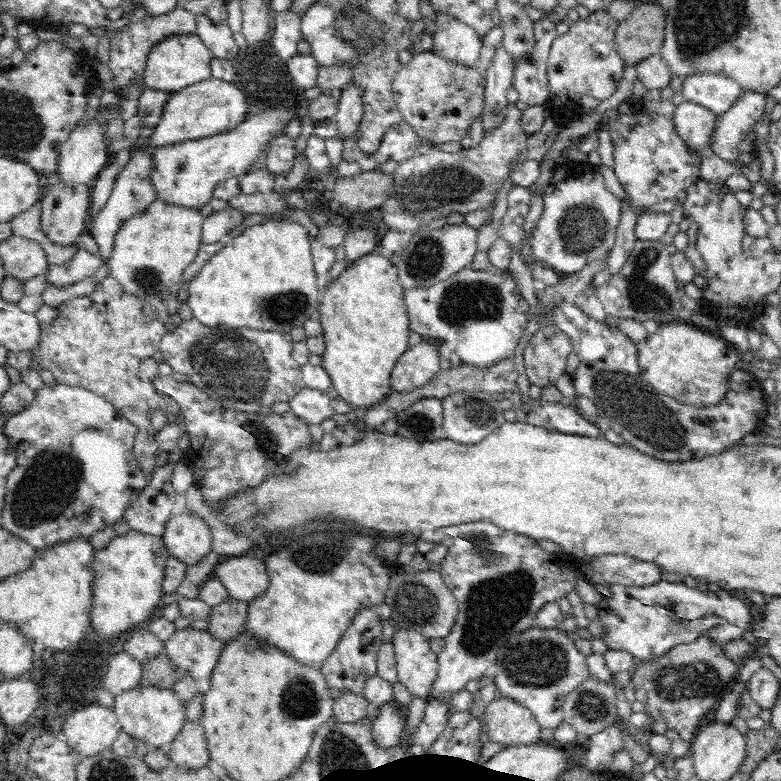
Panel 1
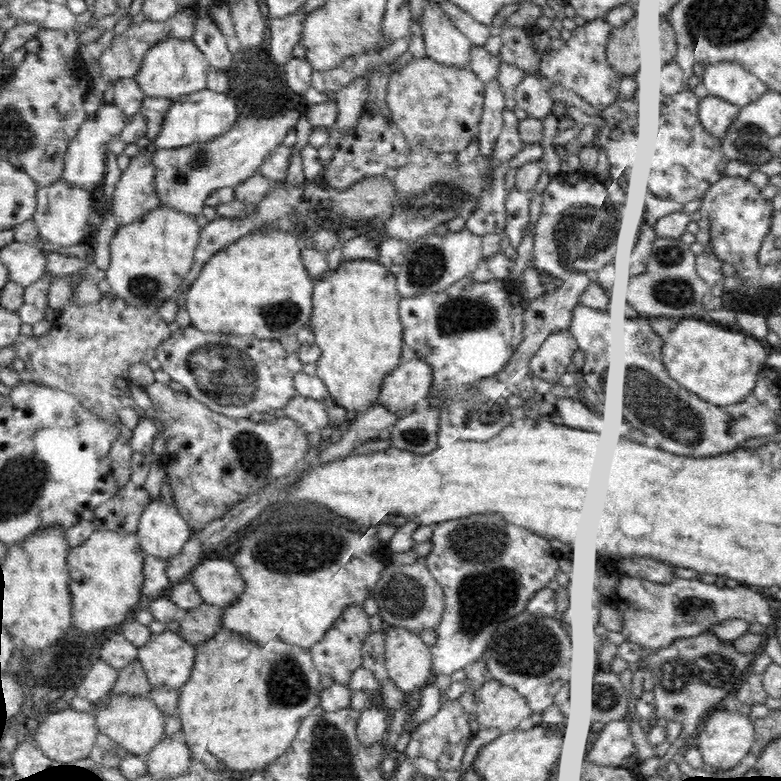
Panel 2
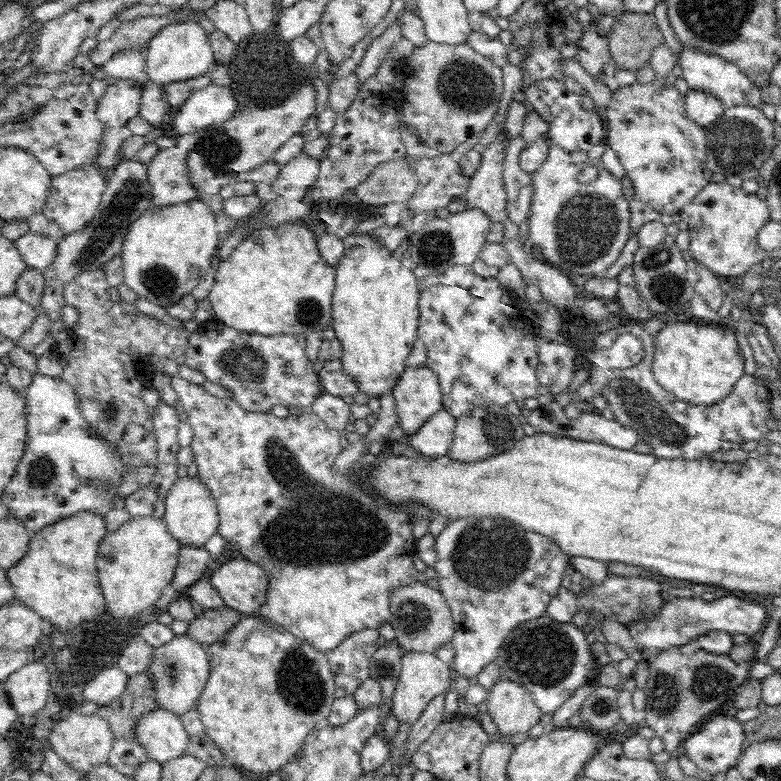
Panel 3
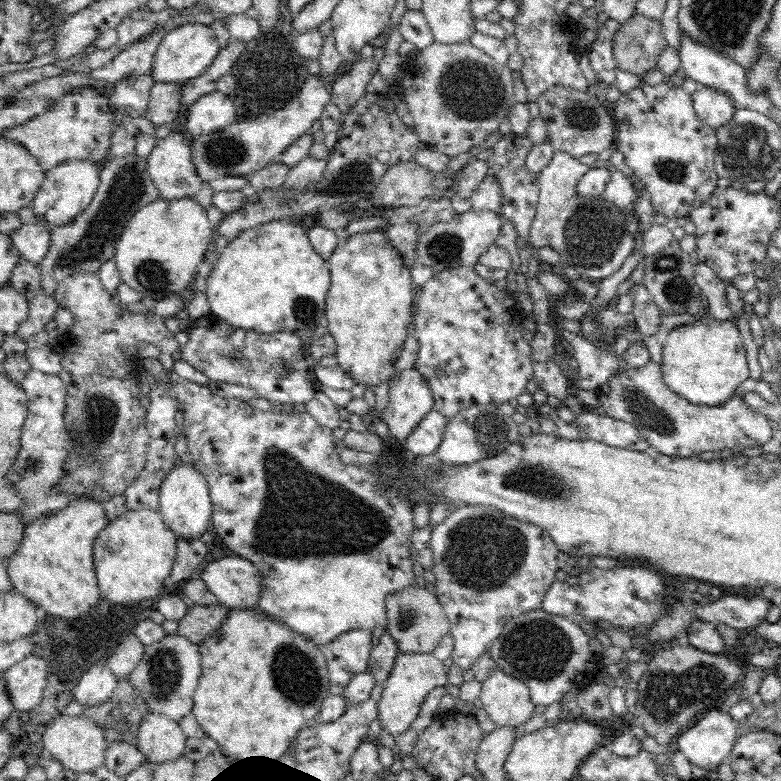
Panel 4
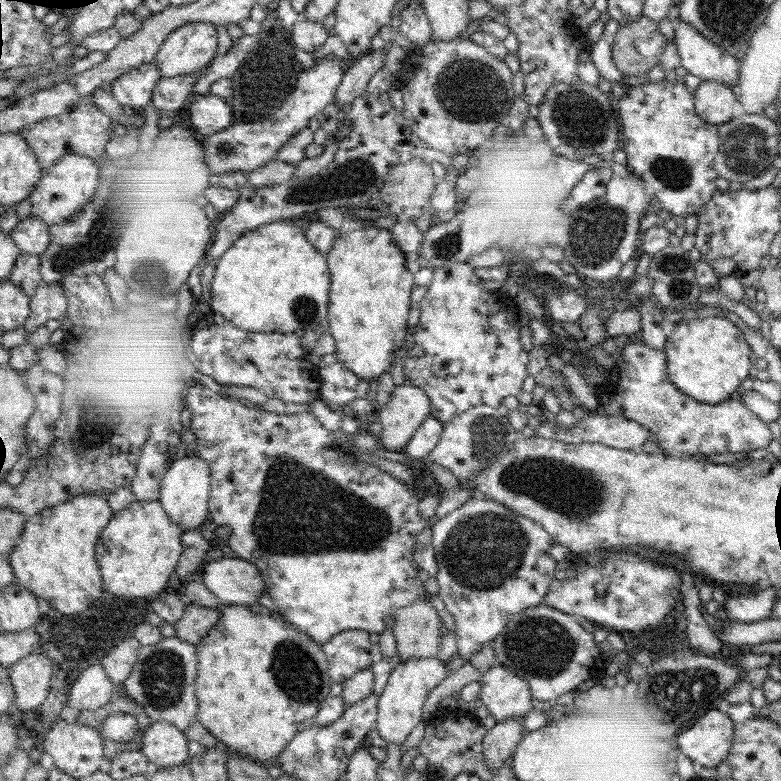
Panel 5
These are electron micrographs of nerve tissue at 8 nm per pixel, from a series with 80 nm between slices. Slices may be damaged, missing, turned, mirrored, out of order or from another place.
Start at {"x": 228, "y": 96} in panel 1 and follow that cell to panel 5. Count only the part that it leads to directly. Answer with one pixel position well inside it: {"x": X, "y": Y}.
{"x": 210, "y": 114}

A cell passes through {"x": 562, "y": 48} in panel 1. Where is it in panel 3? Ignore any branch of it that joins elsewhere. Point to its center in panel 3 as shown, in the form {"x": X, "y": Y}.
{"x": 593, "y": 52}

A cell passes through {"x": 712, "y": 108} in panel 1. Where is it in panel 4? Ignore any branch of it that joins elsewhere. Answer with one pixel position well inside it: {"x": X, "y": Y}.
{"x": 708, "y": 68}

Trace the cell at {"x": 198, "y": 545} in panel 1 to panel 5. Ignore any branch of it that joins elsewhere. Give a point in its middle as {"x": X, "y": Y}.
{"x": 186, "y": 491}

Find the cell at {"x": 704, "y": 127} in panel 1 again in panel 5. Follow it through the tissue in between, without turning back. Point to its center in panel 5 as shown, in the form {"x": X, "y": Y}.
{"x": 716, "y": 103}

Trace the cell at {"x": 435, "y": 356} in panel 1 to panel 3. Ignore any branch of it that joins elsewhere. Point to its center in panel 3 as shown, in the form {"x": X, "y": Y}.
{"x": 418, "y": 394}

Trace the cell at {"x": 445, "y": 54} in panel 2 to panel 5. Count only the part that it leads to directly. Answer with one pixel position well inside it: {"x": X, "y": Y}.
{"x": 447, "y": 0}

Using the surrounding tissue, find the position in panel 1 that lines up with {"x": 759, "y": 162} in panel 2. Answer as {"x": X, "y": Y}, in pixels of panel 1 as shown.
{"x": 738, "y": 165}

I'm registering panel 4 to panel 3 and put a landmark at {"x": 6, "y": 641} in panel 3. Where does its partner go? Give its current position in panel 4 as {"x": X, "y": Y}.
{"x": 0, "y": 638}

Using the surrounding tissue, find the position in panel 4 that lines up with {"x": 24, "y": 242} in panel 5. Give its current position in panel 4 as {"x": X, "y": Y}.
{"x": 24, "y": 242}

